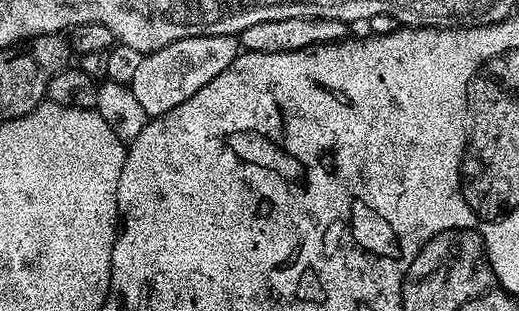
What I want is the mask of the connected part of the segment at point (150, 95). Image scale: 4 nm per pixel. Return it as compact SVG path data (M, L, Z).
M234 34L207 35L179 39L175 43L167 43L167 47L159 47L159 51L146 53L133 69L131 88L135 91L135 99L143 106L143 111L151 119L162 117L171 107L179 107L186 99L191 99L199 87L207 87L219 71L227 71L239 52L239 41Z

